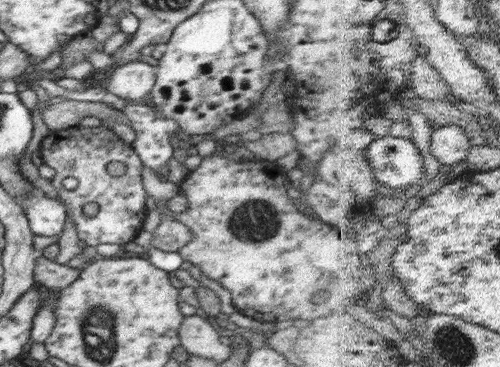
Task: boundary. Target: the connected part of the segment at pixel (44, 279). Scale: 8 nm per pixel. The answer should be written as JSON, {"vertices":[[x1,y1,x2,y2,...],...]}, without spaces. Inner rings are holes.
{"vertices":[[40,256,35,260,34,280,45,291,60,292,78,278,81,268,72,268]]}

